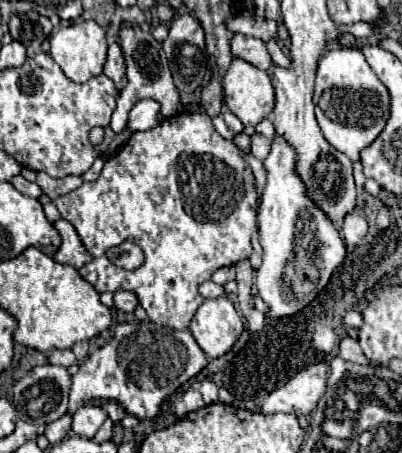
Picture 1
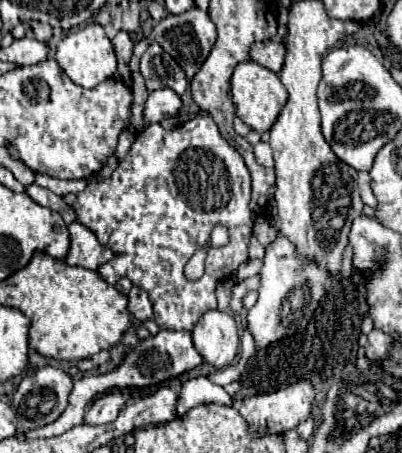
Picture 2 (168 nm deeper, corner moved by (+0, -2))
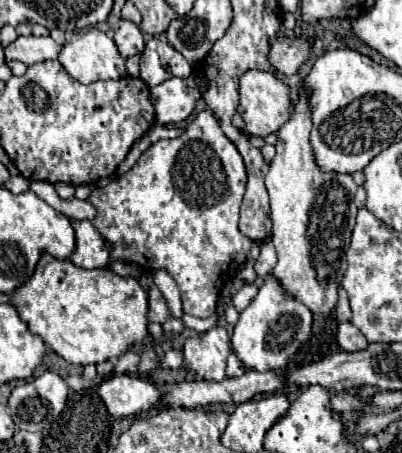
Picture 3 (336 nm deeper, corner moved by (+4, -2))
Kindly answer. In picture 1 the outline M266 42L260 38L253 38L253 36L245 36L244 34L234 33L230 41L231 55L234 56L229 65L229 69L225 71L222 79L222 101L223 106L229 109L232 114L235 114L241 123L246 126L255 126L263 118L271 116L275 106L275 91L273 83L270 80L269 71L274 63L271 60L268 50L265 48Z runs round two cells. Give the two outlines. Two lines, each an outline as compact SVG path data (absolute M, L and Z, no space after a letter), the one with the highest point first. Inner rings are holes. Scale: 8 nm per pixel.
M234 33L230 41L231 55L234 58L246 60L249 64L260 68L260 70L269 72L274 63L270 54L268 54L268 50L265 48L265 44L266 42L263 42L260 38Z
M241 58L231 60L229 69L222 79L223 106L235 114L241 123L246 126L255 126L263 118L271 116L275 106L275 91L268 71L260 70Z

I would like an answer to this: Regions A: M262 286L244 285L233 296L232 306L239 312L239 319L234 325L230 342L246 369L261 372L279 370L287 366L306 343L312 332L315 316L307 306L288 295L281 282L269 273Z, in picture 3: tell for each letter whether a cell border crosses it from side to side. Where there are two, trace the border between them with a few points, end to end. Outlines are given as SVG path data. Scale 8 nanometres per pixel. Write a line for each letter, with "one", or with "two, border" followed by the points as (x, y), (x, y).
A: two, border (258, 288), (252, 299), (239, 312)

